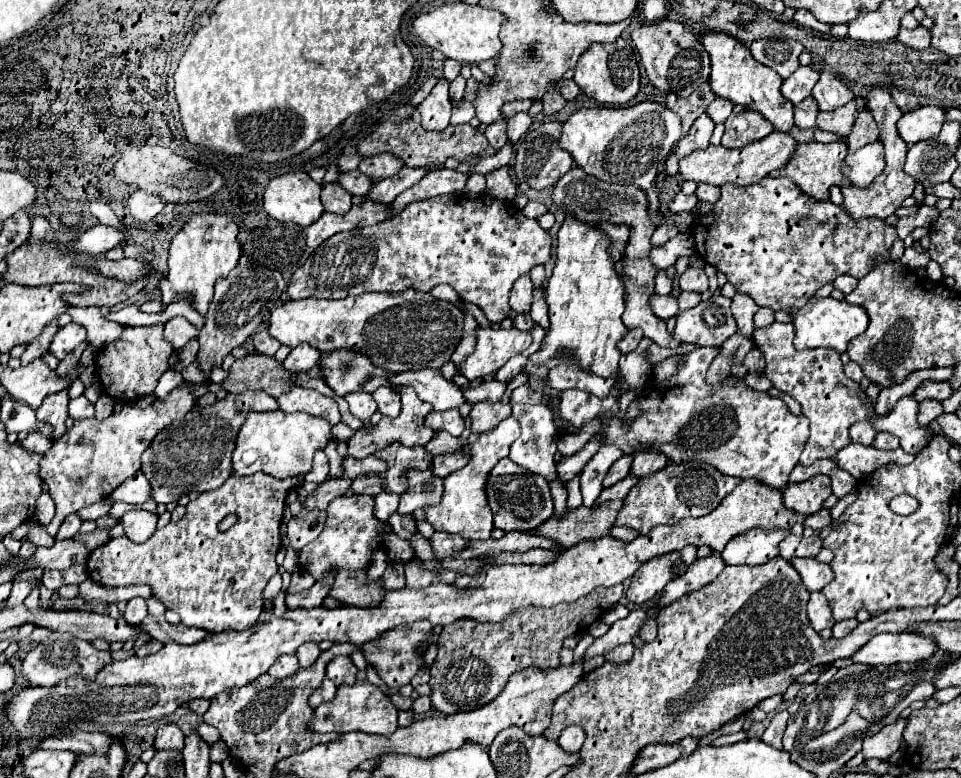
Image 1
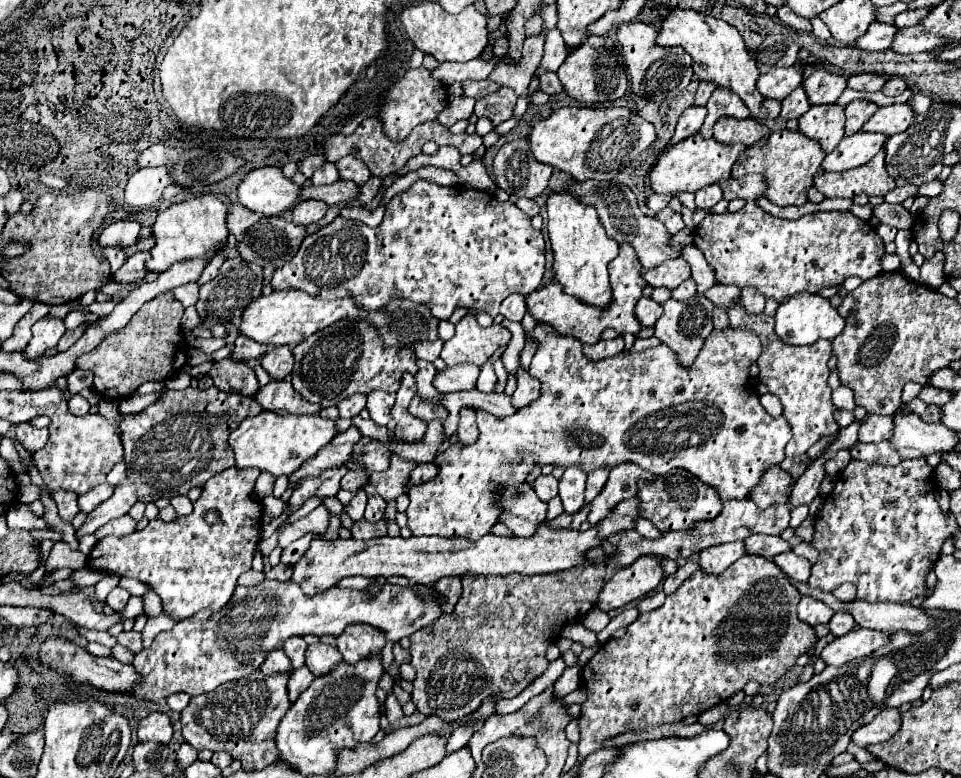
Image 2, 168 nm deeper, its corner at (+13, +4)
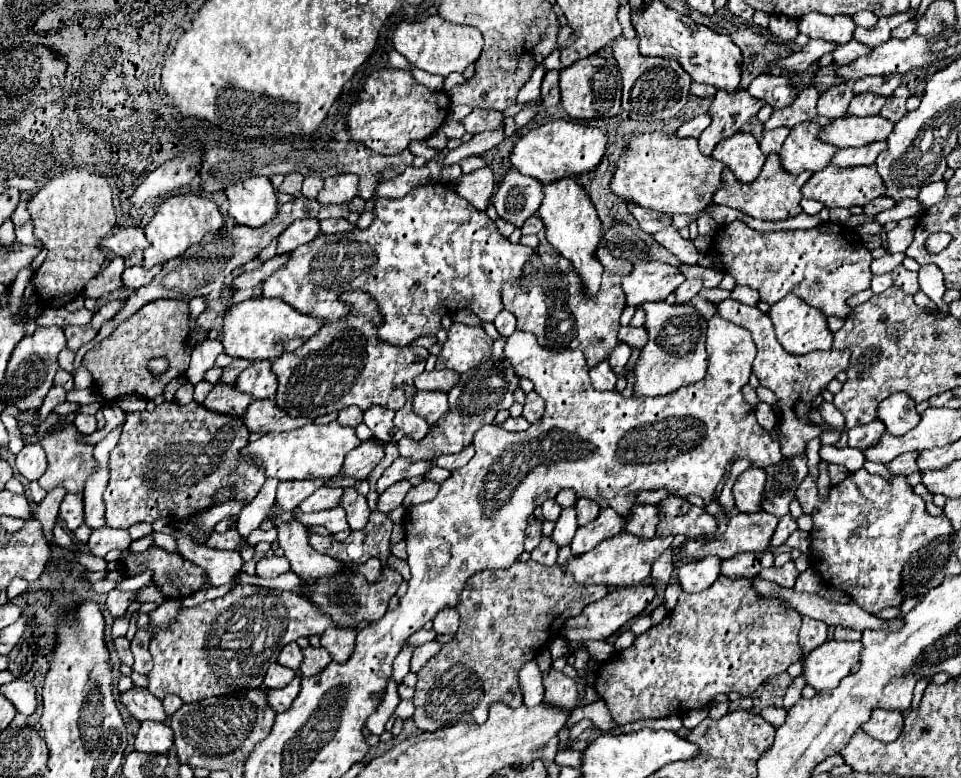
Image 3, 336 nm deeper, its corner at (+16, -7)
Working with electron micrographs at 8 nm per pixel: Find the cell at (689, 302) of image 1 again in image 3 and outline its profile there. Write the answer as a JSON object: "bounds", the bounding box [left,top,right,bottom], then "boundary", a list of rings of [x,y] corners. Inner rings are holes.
{"bounds":[674,279,702,303],"boundary":[[[686,279],[686,281],[674,291],[674,295],[676,295],[678,303],[690,303],[690,299],[692,299],[694,295],[698,295],[700,289],[702,289],[700,279]]]}

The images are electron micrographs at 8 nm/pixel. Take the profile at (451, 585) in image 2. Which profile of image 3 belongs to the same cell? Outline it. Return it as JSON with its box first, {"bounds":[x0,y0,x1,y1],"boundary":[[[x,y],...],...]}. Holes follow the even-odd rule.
{"bounds":[434,607,458,635],"boundary":[[[444,607],[444,611],[440,611],[440,615],[436,615],[434,619],[434,631],[454,635],[456,629],[458,629],[458,611],[454,607]]]}

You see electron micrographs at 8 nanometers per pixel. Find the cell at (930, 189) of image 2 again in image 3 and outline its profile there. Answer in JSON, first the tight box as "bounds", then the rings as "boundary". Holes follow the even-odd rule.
{"bounds":[875,199,924,225],"boundary":[[[906,199],[906,201],[900,201],[894,209],[878,213],[875,221],[880,225],[886,225],[888,221],[900,221],[904,217],[918,217],[922,213],[922,209],[924,209],[924,205],[918,199]]]}

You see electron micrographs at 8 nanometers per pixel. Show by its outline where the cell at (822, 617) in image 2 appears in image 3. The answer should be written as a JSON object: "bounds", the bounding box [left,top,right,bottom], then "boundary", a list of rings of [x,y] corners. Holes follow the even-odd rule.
{"bounds":[800,615,828,651],"boundary":[[[806,615],[802,617],[802,629],[800,629],[800,645],[802,651],[812,651],[818,645],[822,645],[828,637],[828,625],[820,623],[818,619],[808,619]]]}

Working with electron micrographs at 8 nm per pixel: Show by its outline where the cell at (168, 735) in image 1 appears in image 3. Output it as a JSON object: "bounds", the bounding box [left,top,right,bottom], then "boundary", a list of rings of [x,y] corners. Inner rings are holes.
{"bounds":[136,721,172,753],"boundary":[[[144,721],[136,735],[136,751],[146,753],[168,753],[172,747],[172,729],[166,723]]]}

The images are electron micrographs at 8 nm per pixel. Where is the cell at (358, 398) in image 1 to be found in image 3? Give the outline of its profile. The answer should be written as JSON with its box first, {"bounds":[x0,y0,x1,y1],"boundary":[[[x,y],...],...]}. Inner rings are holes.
{"bounds":[338,407,362,427],"boundary":[[[344,407],[338,413],[338,423],[346,427],[356,427],[358,423],[362,423],[362,411],[358,407]]]}

